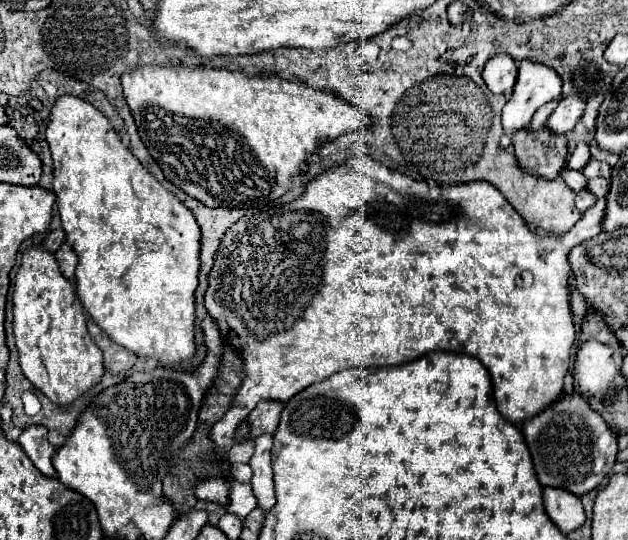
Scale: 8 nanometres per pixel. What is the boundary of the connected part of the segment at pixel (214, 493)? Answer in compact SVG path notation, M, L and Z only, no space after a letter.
M209 479L205 483L197 485L197 497L199 499L207 499L207 501L215 501L219 505L227 505L229 503L229 481L227 479Z

